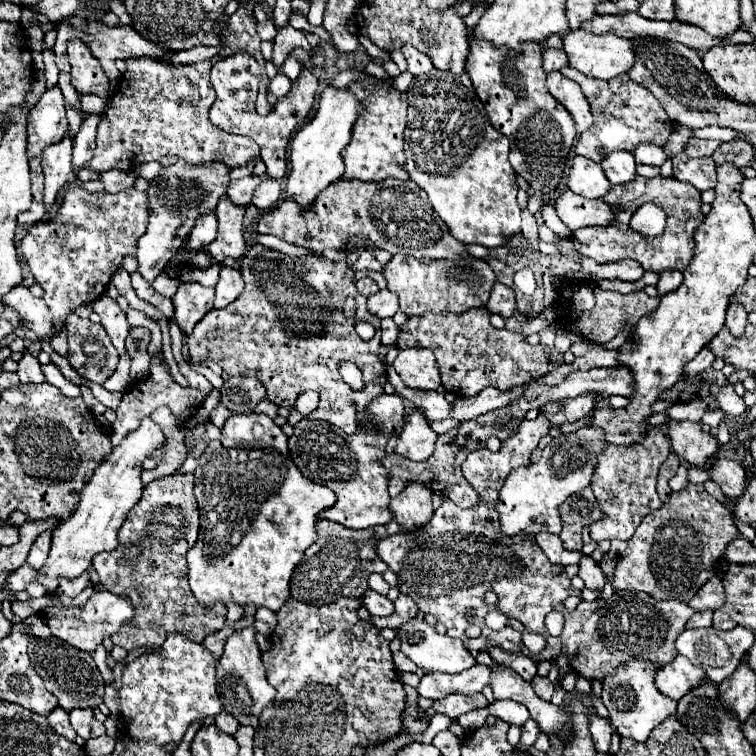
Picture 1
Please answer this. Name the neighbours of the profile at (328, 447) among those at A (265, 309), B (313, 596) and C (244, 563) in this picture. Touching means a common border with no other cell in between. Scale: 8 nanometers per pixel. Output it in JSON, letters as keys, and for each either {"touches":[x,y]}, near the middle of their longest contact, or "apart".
{"A":{"touches":[330,423]},"B":{"touches":[350,527]},"C":{"touches":[311,480]}}

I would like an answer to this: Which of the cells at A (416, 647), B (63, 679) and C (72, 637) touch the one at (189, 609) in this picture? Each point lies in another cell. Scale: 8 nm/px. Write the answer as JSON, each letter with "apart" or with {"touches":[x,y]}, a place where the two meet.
{"A":"apart","B":"apart","C":{"touches":[130,601]}}

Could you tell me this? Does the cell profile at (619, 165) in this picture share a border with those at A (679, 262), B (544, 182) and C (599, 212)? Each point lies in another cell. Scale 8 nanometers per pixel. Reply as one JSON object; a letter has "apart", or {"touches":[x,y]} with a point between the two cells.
{"A":{"touches":[625,183]},"B":"apart","C":"apart"}

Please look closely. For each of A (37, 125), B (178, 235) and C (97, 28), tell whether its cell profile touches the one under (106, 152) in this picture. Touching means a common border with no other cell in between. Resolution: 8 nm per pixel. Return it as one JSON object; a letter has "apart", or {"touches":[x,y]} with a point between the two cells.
{"A":"apart","B":{"touches":[201,163]},"C":{"touches":[142,56]}}

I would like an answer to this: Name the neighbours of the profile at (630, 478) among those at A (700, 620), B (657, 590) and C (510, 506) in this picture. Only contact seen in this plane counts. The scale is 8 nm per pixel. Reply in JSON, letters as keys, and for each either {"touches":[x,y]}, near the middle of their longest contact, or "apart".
{"A":"apart","B":{"touches":[642,520]},"C":{"touches":[596,465]}}

